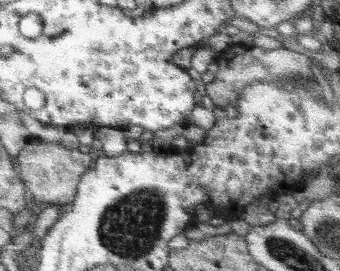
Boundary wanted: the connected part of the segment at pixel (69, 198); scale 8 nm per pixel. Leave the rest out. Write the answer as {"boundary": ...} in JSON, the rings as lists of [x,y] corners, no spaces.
{"boundary":[[[43,139],[39,143],[27,145],[21,152],[19,163],[33,203],[39,207],[58,203],[70,206],[78,196],[78,187],[83,176],[94,168],[96,157],[94,153],[83,153],[79,148],[69,149],[61,143]]]}

